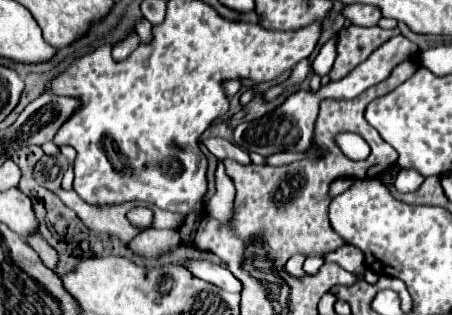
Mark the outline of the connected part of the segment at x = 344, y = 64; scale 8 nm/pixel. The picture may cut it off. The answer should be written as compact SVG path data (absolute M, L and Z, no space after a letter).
M350 25L350 29L344 29L338 39L338 57L334 61L330 77L334 81L346 77L354 67L358 67L372 51L376 51L382 43L396 37L398 29L380 29L376 27L358 27Z

